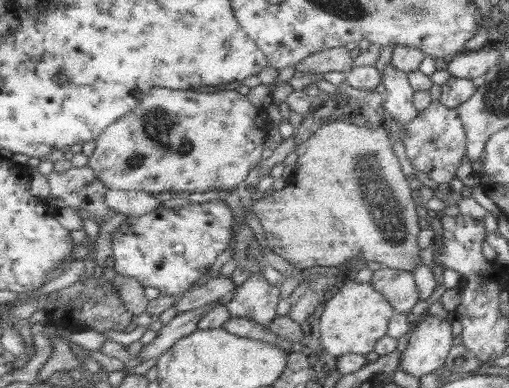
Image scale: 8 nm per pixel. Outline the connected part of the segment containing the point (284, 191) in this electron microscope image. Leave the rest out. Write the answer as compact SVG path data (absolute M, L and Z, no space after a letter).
M333 121L329 124L324 124L317 127L314 133L302 145L297 148L297 163L298 170L294 176L293 185L286 185L281 190L273 191L271 194L266 194L259 200L254 201L253 212L260 220L264 229L266 245L269 249L286 259L297 269L305 269L306 267L314 267L314 265L322 265L326 267L340 266L348 263L354 257L362 257L367 261L376 261L382 267L394 268L414 273L414 268L418 264L422 264L420 259L420 247L418 247L418 233L420 233L420 223L418 223L418 204L414 201L414 192L412 192L412 184L404 175L404 169L400 165L398 155L394 153L392 147L394 139L391 137L387 125L382 125L377 129L369 129L356 125L354 122Z

